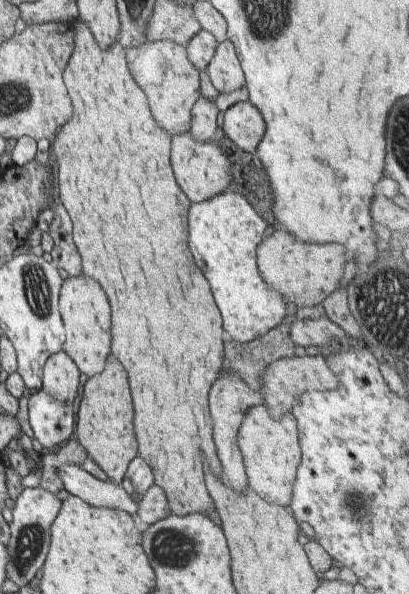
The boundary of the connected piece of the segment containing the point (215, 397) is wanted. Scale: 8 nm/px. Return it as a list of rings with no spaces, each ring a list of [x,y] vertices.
[[[224,373],[218,379],[218,383],[212,385],[212,391],[210,391],[210,415],[214,419],[214,441],[216,441],[216,449],[218,449],[218,459],[226,473],[224,480],[234,491],[244,491],[246,485],[249,485],[241,451],[238,441],[236,441],[236,433],[238,433],[238,427],[240,427],[242,419],[246,417],[248,409],[263,403],[264,397],[261,392],[250,389],[236,373]]]

